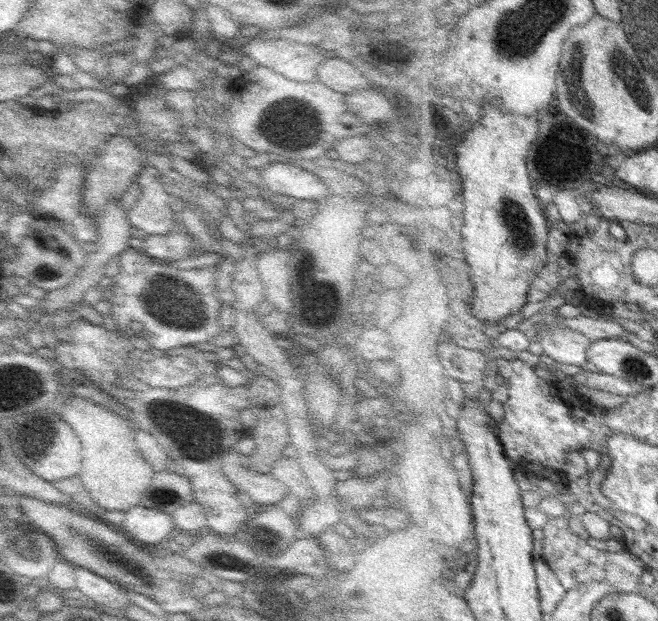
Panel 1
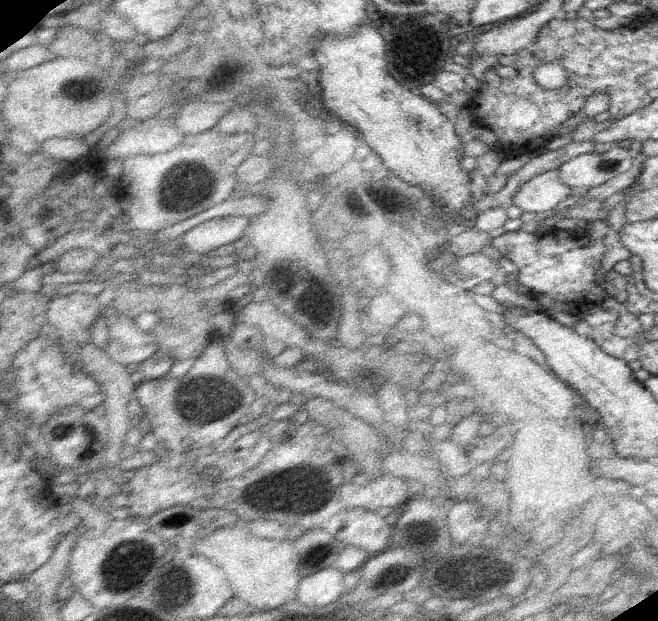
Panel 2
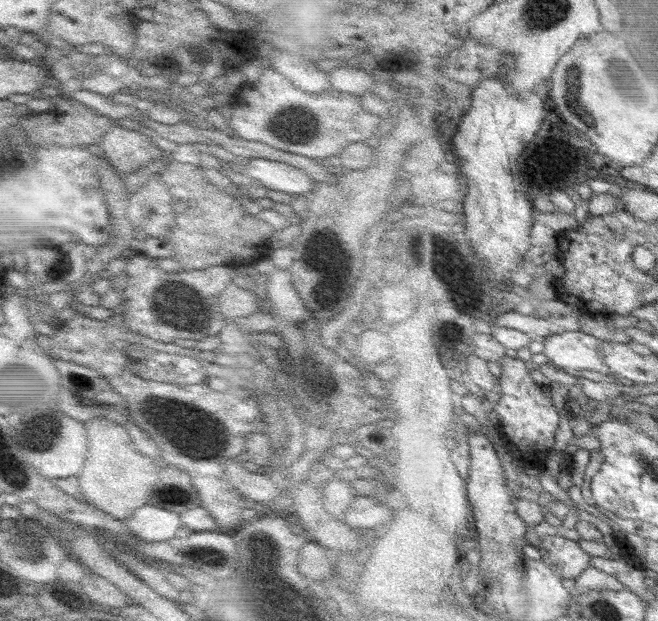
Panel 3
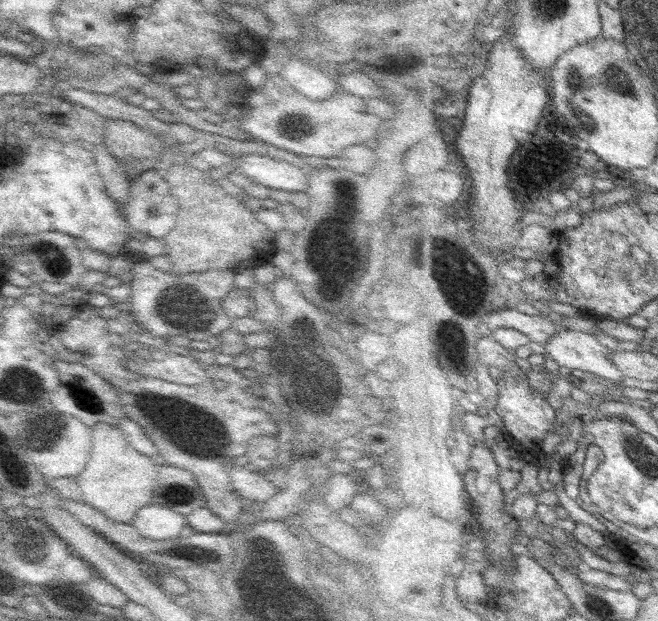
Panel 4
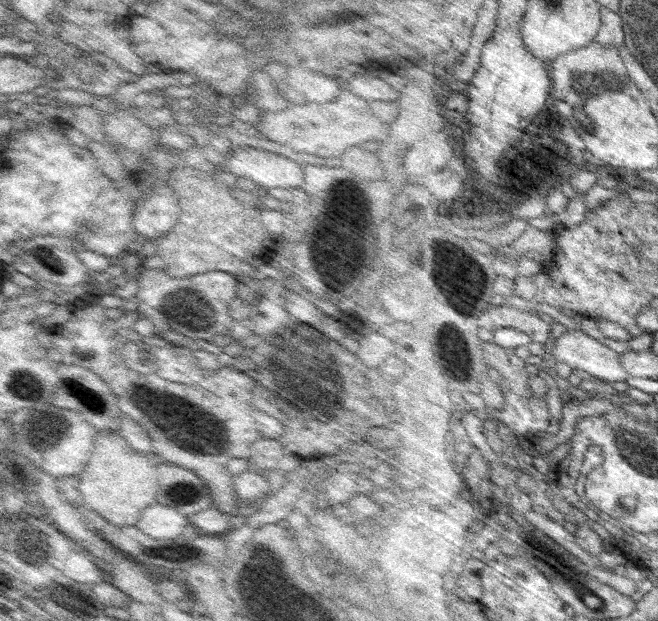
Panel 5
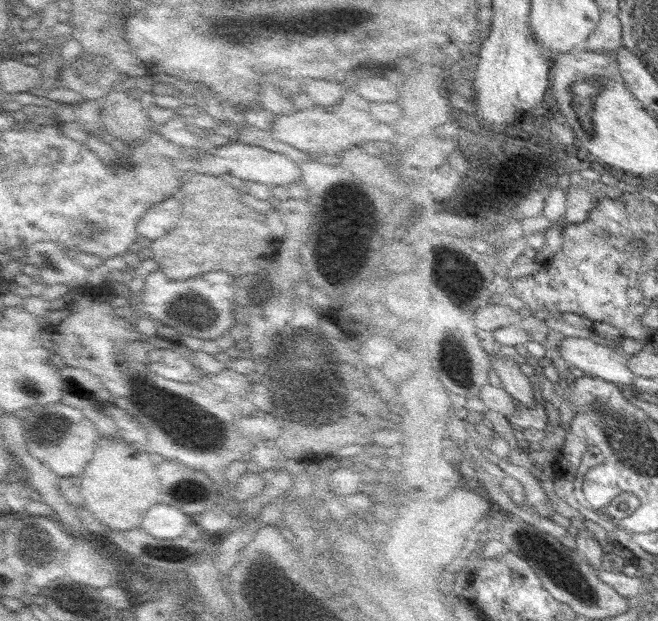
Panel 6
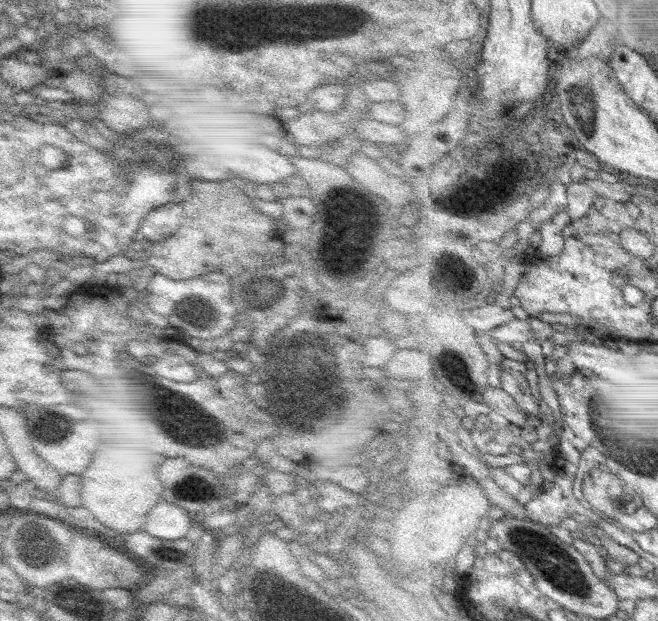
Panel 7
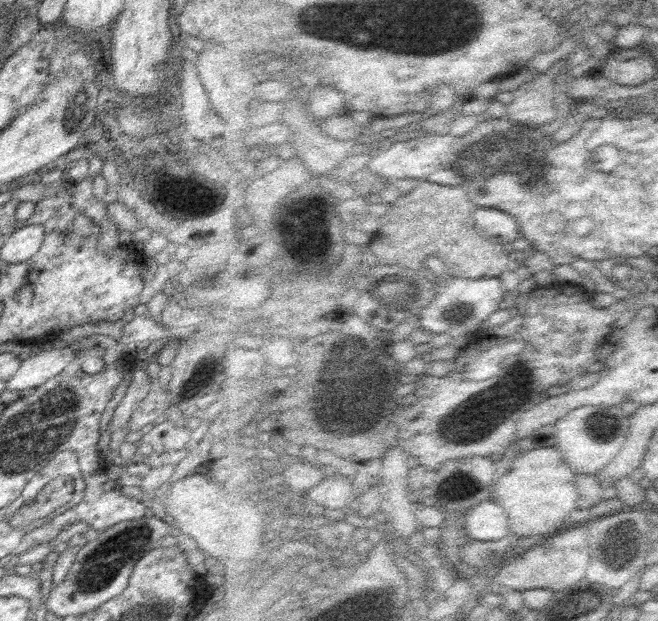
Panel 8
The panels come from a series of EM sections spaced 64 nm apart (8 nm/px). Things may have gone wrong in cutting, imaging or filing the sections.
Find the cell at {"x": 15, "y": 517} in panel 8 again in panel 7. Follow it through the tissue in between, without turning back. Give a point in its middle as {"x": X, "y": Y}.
{"x": 641, "y": 455}

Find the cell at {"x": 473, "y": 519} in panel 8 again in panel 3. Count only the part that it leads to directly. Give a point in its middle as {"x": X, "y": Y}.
{"x": 152, "y": 524}

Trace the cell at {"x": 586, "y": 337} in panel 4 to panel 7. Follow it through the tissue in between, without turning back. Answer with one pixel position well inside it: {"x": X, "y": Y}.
{"x": 611, "y": 364}

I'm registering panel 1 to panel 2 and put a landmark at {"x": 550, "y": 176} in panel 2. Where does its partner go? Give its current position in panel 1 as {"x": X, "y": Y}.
{"x": 586, "y": 341}

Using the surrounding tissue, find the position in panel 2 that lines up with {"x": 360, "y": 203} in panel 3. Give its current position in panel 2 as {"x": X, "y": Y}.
{"x": 287, "y": 207}

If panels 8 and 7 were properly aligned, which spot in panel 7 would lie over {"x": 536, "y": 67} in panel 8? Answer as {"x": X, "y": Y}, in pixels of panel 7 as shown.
{"x": 121, "y": 67}

